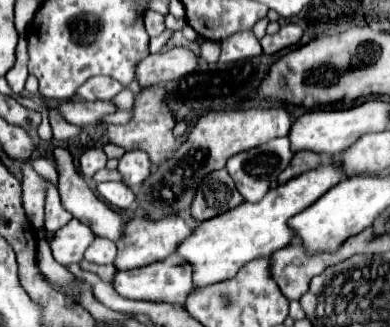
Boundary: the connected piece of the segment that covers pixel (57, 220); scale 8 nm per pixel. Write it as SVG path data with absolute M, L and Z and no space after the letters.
M47 181L47 195L45 195L45 231L57 231L65 223L69 223L73 215L61 205L57 187Z

